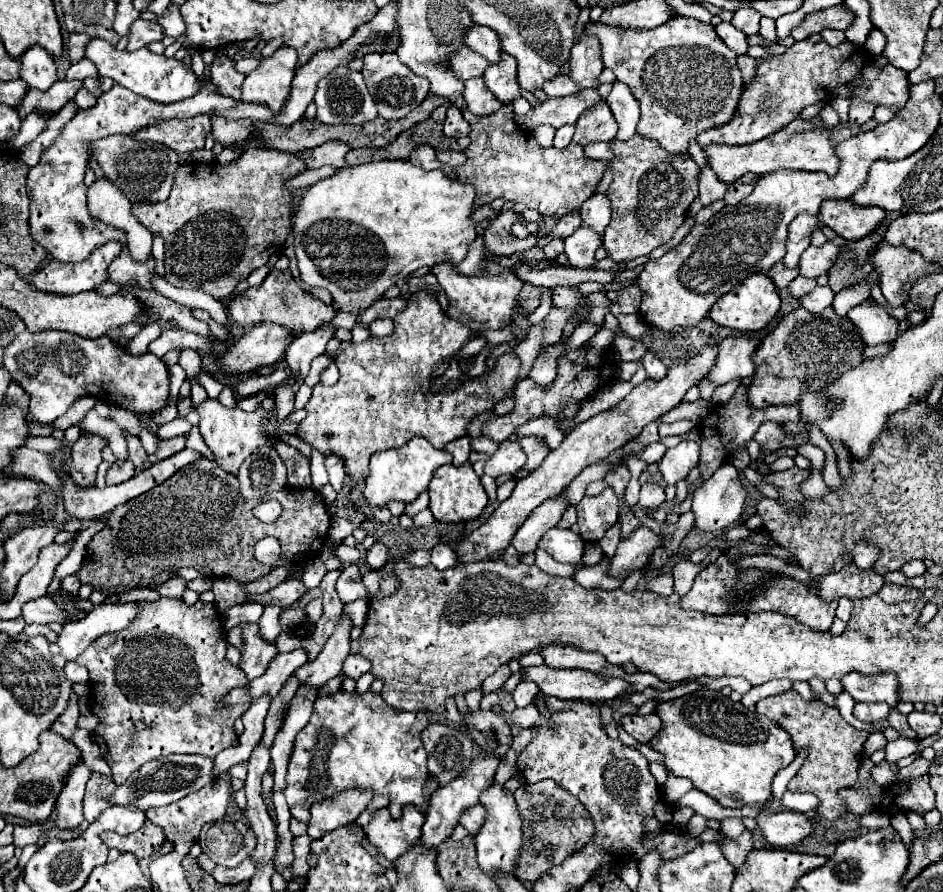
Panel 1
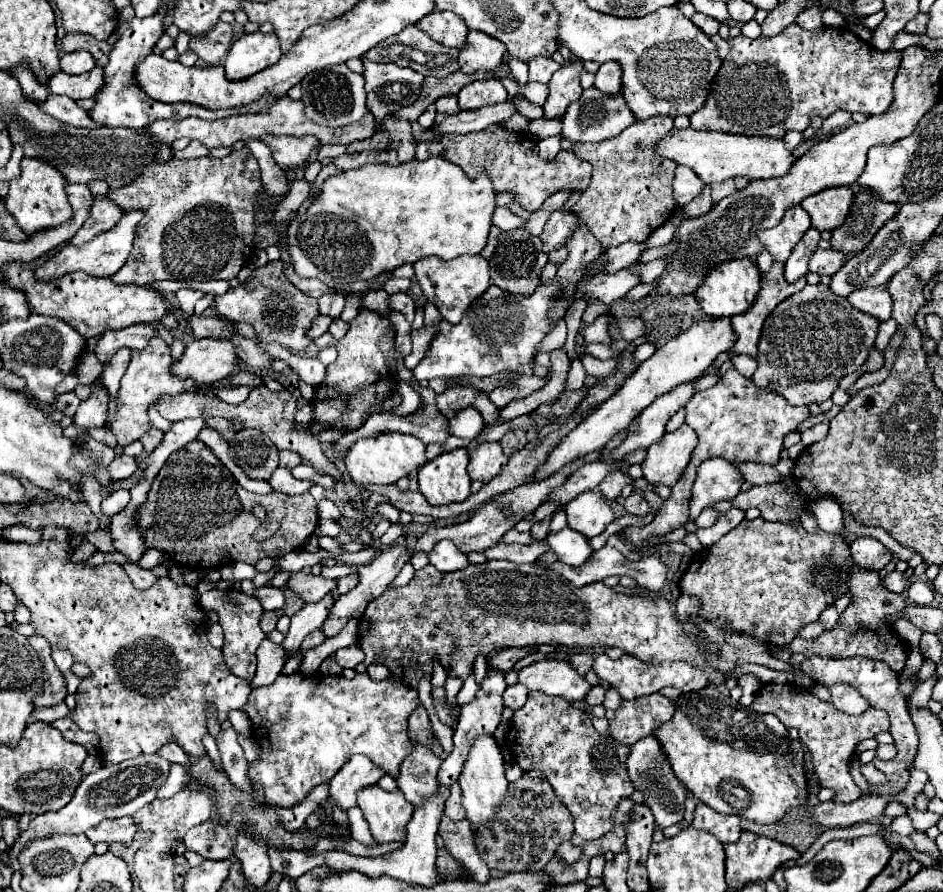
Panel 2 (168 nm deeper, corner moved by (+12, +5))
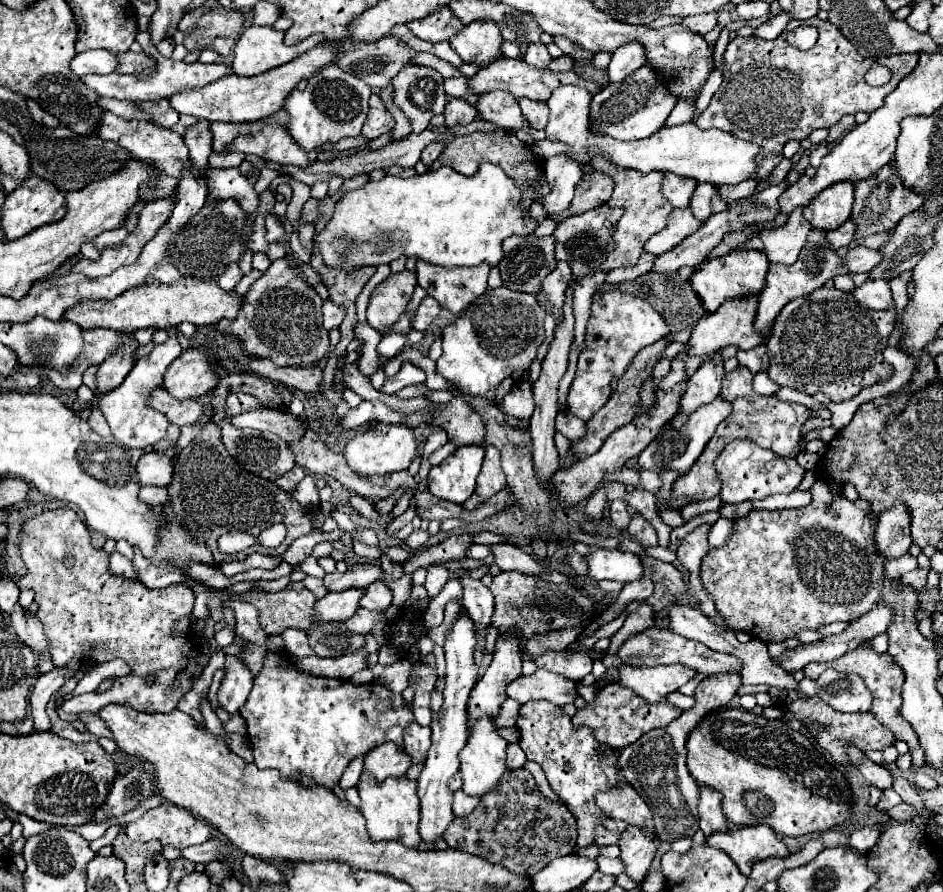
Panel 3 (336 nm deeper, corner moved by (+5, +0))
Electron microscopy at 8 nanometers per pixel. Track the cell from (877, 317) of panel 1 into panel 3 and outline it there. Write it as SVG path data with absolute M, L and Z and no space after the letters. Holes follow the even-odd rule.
M866 280L860 288L852 290L852 296L866 308L886 310L892 306L892 292L888 280Z

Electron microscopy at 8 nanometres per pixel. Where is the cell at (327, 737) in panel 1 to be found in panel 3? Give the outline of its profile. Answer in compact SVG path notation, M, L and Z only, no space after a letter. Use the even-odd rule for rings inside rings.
M268 652L264 658L264 668L254 680L254 688L240 708L240 716L246 720L248 738L254 752L254 762L258 768L276 768L282 778L292 778L302 786L322 786L332 790L344 768L354 760L366 756L372 748L394 742L404 748L404 728L414 722L412 706L404 702L402 694L388 690L378 682L356 686L342 678L322 678L298 672L282 652Z

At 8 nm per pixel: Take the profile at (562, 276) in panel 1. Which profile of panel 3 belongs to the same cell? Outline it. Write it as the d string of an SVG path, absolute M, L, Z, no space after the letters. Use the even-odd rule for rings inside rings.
M690 208L674 210L668 218L668 226L644 244L644 252L650 252L654 256L662 256L664 252L678 246L686 236L694 234L700 226L702 226L702 222L692 216Z

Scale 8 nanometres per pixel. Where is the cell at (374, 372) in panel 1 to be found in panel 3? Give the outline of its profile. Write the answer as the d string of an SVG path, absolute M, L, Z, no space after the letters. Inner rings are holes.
M404 270L400 274L390 274L382 284L376 286L376 290L370 296L370 304L366 310L368 324L380 334L386 334L404 312L408 300L412 298L414 286L416 286L414 272Z

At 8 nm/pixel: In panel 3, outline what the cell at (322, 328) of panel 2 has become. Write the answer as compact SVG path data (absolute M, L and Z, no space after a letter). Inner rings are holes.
M330 300L324 302L322 312L324 312L324 328L326 328L326 330L334 330L334 328L338 328L340 322L344 320L344 310L342 310L340 306L332 304Z

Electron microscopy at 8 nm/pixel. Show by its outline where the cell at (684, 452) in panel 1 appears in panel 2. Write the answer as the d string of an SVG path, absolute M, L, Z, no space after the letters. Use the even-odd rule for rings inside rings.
M687 423L673 433L665 433L659 443L653 443L647 449L645 461L641 463L643 477L651 485L675 485L687 467L695 445L697 433Z

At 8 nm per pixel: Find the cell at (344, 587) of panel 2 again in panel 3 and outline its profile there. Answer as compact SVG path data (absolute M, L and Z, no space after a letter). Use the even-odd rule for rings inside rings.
M374 582L364 588L364 596L360 600L362 608L380 612L380 610L386 610L390 604L392 604L392 592L382 582Z

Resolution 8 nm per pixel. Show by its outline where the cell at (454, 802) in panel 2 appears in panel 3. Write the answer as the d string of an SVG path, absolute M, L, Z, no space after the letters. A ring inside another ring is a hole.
M456 790L454 792L454 816L468 816L476 808L478 802L480 802L478 798L468 796L462 790Z

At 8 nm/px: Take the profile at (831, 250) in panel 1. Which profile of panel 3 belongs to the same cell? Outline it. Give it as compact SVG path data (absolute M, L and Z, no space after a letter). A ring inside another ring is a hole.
M856 246L856 248L848 250L848 254L842 256L842 266L846 266L850 274L858 274L858 272L870 272L880 260L882 260L882 256L878 254L878 250L870 250L866 246Z

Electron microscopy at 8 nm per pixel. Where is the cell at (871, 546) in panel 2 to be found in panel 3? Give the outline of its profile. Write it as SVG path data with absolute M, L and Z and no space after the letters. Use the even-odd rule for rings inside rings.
M902 504L886 510L876 524L874 532L876 550L884 560L900 558L912 546L910 540L910 516Z

